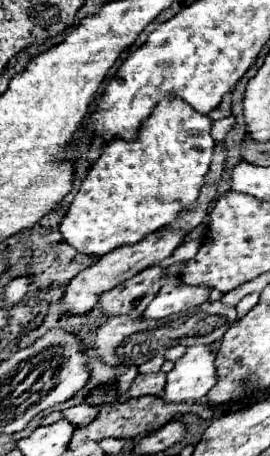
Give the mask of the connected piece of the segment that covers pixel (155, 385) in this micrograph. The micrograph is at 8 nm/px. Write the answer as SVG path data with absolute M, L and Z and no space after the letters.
M156 372L156 374L138 374L128 390L128 394L132 398L138 398L138 396L146 396L146 394L152 394L152 396L162 396L162 390L164 390L164 384L166 384L166 374L164 372Z

